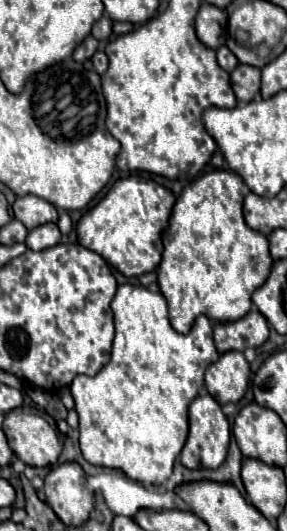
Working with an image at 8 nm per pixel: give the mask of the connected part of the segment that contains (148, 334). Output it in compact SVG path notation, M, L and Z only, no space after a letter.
M119 285L111 301L111 309L115 317L111 361L97 375L77 375L69 385L75 411L79 413L81 451L83 457L93 465L119 469L129 479L145 485L161 485L171 477L173 463L187 440L189 403L203 387L205 369L219 359L219 353L213 345L213 327L211 321L201 315L189 335L179 335L169 323L165 297L141 285Z

